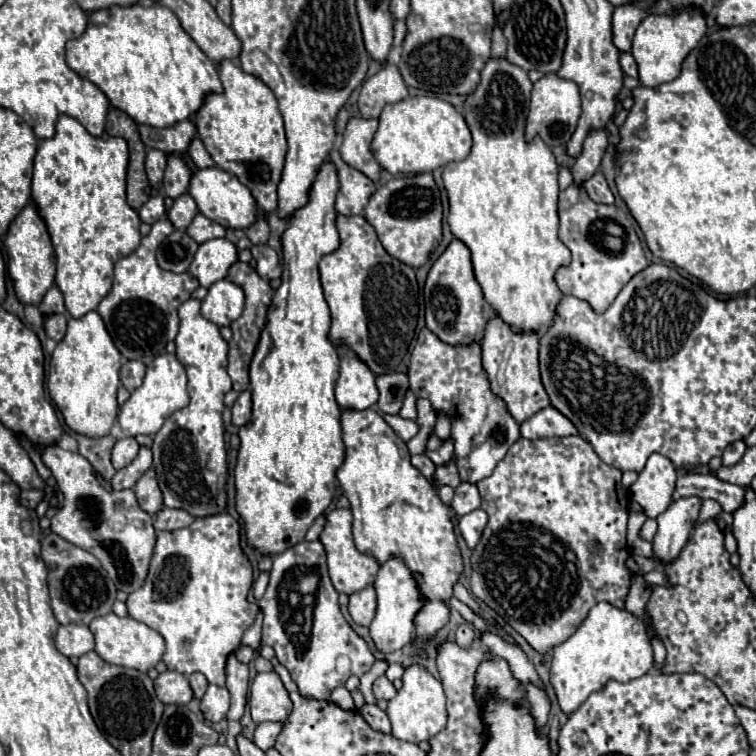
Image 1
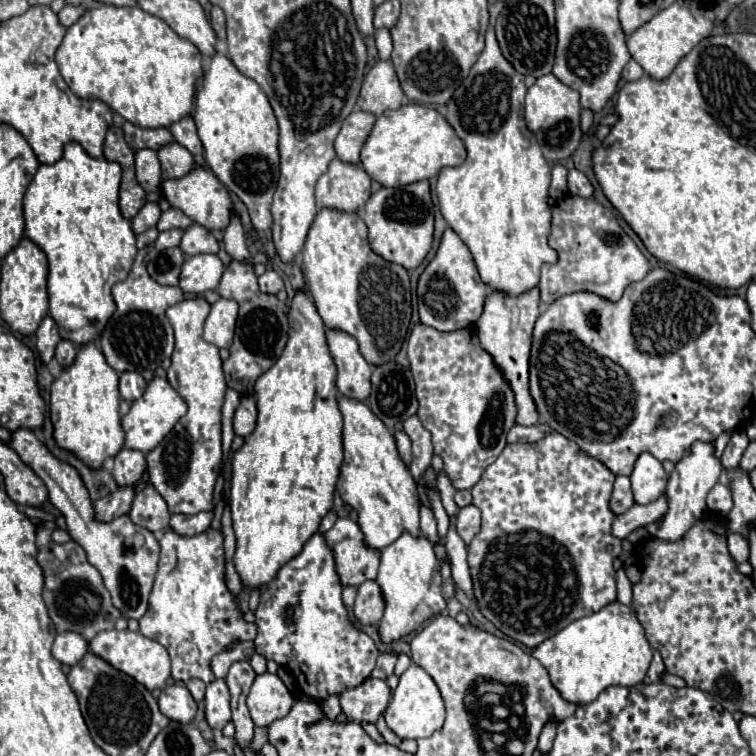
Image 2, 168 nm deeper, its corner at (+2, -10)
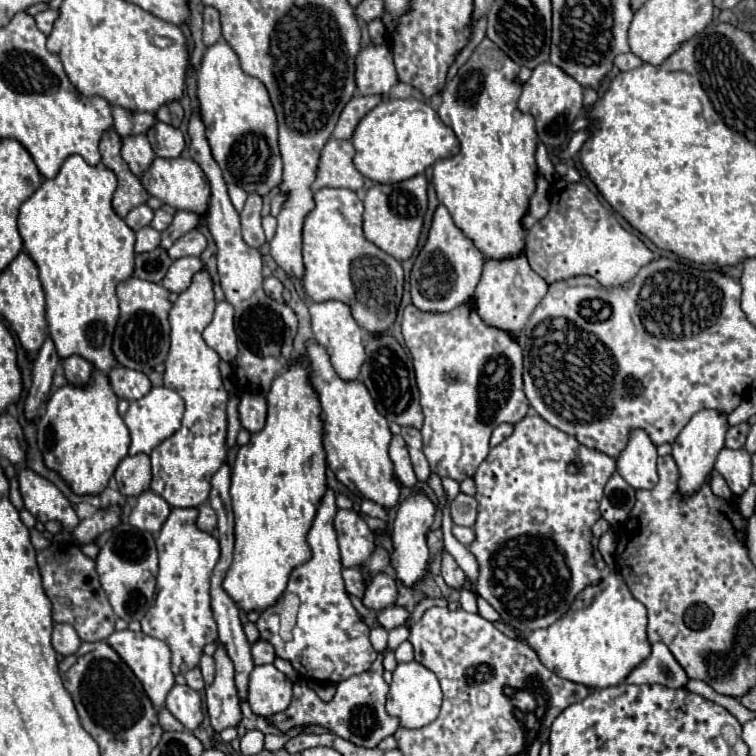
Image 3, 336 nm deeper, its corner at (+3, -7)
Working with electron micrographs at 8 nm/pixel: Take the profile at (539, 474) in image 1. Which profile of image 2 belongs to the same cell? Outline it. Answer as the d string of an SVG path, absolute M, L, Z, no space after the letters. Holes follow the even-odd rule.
M553 431L551 435L547 435L545 439L541 439L539 443L513 443L507 445L503 449L503 453L495 459L495 463L491 463L483 477L479 479L479 483L471 489L473 493L473 505L479 507L481 511L481 531L475 535L475 539L469 545L469 569L471 569L471 577L473 577L473 595L477 599L479 611L483 613L485 619L489 619L499 631L503 631L507 637L511 637L513 641L533 649L537 645L541 645L545 639L557 635L557 631L561 631L561 627L567 627L569 623L597 613L599 609L603 609L605 605L613 603L617 599L617 583L615 583L615 569L613 569L613 559L621 553L621 539L617 539L611 533L613 521L615 521L615 513L609 507L611 501L611 491L613 491L613 483L615 483L615 475L597 459L589 457L587 453L583 453L573 441L569 441L567 437L563 437L561 433Z

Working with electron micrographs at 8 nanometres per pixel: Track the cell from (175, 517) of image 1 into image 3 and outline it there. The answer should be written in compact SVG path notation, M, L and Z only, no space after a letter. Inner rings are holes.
M208 504L200 506L198 528L204 532L214 532L214 528L216 528L216 512L212 512L212 508Z

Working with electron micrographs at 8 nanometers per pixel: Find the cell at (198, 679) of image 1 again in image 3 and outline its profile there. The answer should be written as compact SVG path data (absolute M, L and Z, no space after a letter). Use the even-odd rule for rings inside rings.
M192 668L192 670L188 670L188 672L184 674L184 678L186 678L186 684L188 684L192 690L198 690L198 692L204 690L204 682L202 682L200 668Z

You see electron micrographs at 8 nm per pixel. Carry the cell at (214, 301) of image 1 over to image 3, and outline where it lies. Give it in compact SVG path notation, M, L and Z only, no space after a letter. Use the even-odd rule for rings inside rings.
M220 302L214 310L212 322L202 332L204 342L218 352L224 362L232 362L238 354L234 332L234 308L228 302Z

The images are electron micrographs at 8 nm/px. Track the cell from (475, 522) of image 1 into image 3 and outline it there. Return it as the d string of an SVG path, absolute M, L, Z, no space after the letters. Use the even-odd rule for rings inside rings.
M458 494L454 498L454 502L450 504L450 514L452 514L452 522L460 524L460 526L474 526L476 522L476 514L478 514L478 502L474 496L468 494Z

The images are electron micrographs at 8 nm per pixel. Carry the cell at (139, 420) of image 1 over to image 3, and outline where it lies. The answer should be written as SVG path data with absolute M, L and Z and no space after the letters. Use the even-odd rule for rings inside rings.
M152 388L144 398L130 402L130 408L124 416L124 422L130 430L130 454L150 454L160 442L164 442L166 438L170 438L178 428L180 428L180 420L184 414L184 400L180 398L180 394L176 390L170 388Z

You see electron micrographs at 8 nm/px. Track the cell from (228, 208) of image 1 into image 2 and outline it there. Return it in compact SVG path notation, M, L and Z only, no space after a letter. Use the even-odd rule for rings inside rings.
M193 169L189 175L175 179L175 181L163 181L163 193L171 207L177 207L185 211L195 223L203 225L209 231L215 229L227 229L231 213L233 213L233 201L227 191L227 187L209 171L209 169Z

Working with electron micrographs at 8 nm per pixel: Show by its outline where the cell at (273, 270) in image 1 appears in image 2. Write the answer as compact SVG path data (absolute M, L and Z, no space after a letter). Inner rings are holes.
M267 269L267 271L259 277L259 289L261 289L263 293L271 293L271 295L275 295L275 293L279 293L279 291L283 289L283 279L279 277L277 271Z

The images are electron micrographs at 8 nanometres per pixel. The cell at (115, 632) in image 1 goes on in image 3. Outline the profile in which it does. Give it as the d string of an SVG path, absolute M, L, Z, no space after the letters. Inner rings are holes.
M132 630L114 632L106 642L112 644L112 648L116 648L116 652L122 656L122 660L132 668L136 678L144 684L144 690L146 690L152 706L156 708L156 712L160 708L164 708L166 696L168 696L170 688L174 686L174 674L170 670L170 648L162 640L156 640L156 638L146 636L146 634L142 636L142 634L136 634Z

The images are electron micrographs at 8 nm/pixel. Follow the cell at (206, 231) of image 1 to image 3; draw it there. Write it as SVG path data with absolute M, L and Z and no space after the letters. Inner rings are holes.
M192 230L192 232L186 232L184 236L180 236L172 244L172 248L168 248L166 252L172 260L178 260L184 256L200 256L204 248L206 248L206 238L202 236L200 230Z

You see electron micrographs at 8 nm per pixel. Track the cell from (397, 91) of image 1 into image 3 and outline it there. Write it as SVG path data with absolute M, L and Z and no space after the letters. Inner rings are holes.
M370 44L356 56L356 86L360 94L386 96L398 82L388 44Z

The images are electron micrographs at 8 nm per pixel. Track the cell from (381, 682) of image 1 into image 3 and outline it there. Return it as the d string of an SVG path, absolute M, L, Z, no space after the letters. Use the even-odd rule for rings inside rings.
M375 627L370 629L369 635L374 649L378 651L378 658L370 670L356 674L348 680L342 680L330 702L322 702L310 686L294 684L294 698L292 698L290 706L284 712L272 714L268 718L268 724L276 726L283 734L296 726L322 726L322 728L330 730L332 734L336 734L356 746L364 746L364 748L376 748L386 736L392 736L398 730L400 720L390 716L384 708L388 684L382 678L382 672L384 672L382 651L386 647L384 643L387 643L388 632L383 627Z

